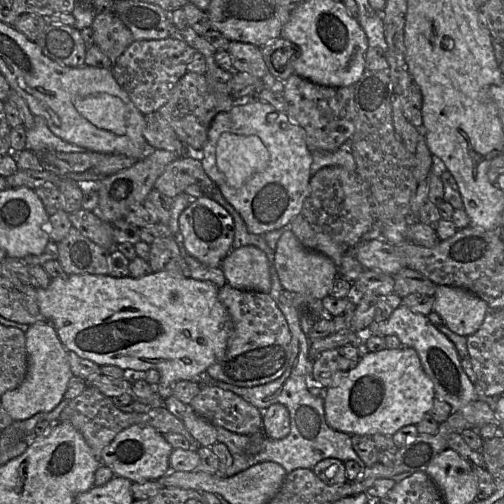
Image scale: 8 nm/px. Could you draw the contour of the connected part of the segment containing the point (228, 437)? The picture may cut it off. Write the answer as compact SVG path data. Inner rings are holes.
M271 268L271 289L269 295L285 316L291 332L291 368L288 368L280 378L267 384L254 387L240 387L231 384L231 391L244 397L261 411L274 404L284 405L290 415L290 432L285 438L280 440L266 438L262 444L262 449L255 455L249 455L246 453L246 445L250 440L250 435L233 433L216 426L218 442L226 444L233 457L232 465L225 471L226 475L233 476L265 461L278 463L289 473L299 468L312 469L319 461L326 458L336 458L342 462L353 460L365 469L364 461L352 447L351 436L334 430L328 425L325 418L324 399L310 393L313 385L311 377L313 361L309 358L310 339L300 326L299 311L294 306L294 295L296 293L289 292L281 286L273 268Z

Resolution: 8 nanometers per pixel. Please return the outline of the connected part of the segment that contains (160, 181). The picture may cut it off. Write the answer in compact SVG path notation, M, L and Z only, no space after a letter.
M191 155L180 157L171 162L156 180L154 189L175 198L192 184L202 186L216 185L203 169L200 160Z

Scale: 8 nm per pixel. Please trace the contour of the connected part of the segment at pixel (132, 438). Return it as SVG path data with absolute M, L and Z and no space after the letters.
M134 424L119 432L107 445L101 456L101 462L113 469L115 475L124 477L132 483L144 483L158 480L170 470L170 456L174 448L167 442L164 435L155 428Z

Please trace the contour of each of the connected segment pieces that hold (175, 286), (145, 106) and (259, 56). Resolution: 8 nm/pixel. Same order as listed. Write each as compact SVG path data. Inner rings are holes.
M168 271L152 272L138 278L131 276L113 277L111 275L72 274L66 278L51 278L51 282L47 288L36 289L36 295L41 314L45 321L55 327L60 340L67 350L73 351L80 357L89 359L100 366L116 365L123 370L131 369L136 371L155 369L161 375L159 385L170 387L171 390L172 385L178 381L198 380L205 375L207 369L224 356L231 334L230 316L219 300L219 288L212 282L195 280L191 277L186 278Z
M172 35L164 39L134 40L112 64L110 70L115 81L128 94L134 105L147 115L158 112L166 104L175 84L188 71L187 65L195 51L184 40Z
M230 41L228 52L232 58L233 71L249 73L260 78L265 89L283 92L284 81L269 72L260 47L251 43Z

